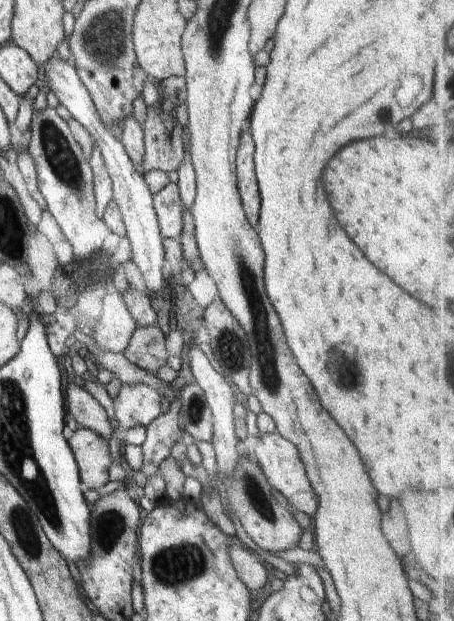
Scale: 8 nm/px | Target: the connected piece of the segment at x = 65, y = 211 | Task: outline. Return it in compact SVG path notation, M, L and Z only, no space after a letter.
M47 106L43 111L38 111L38 113L31 118L31 127L29 130L30 143L28 151L30 151L30 157L32 157L34 165L36 165L38 189L46 200L47 210L50 212L50 215L54 217L56 223L60 225L64 237L70 241L74 261L90 261L95 254L103 252L103 243L112 231L96 213L94 175L88 163L88 159L84 157L80 145L76 143L76 139L74 139L72 133L70 133L68 122L58 115L56 108Z

